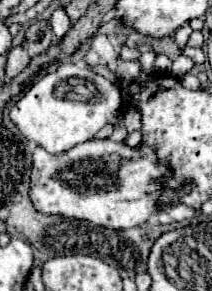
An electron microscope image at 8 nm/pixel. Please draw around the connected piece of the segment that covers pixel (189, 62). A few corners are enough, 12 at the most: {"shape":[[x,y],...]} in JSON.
{"shape":[[179,55],[173,61],[173,75],[183,77],[195,67],[193,59]]}

